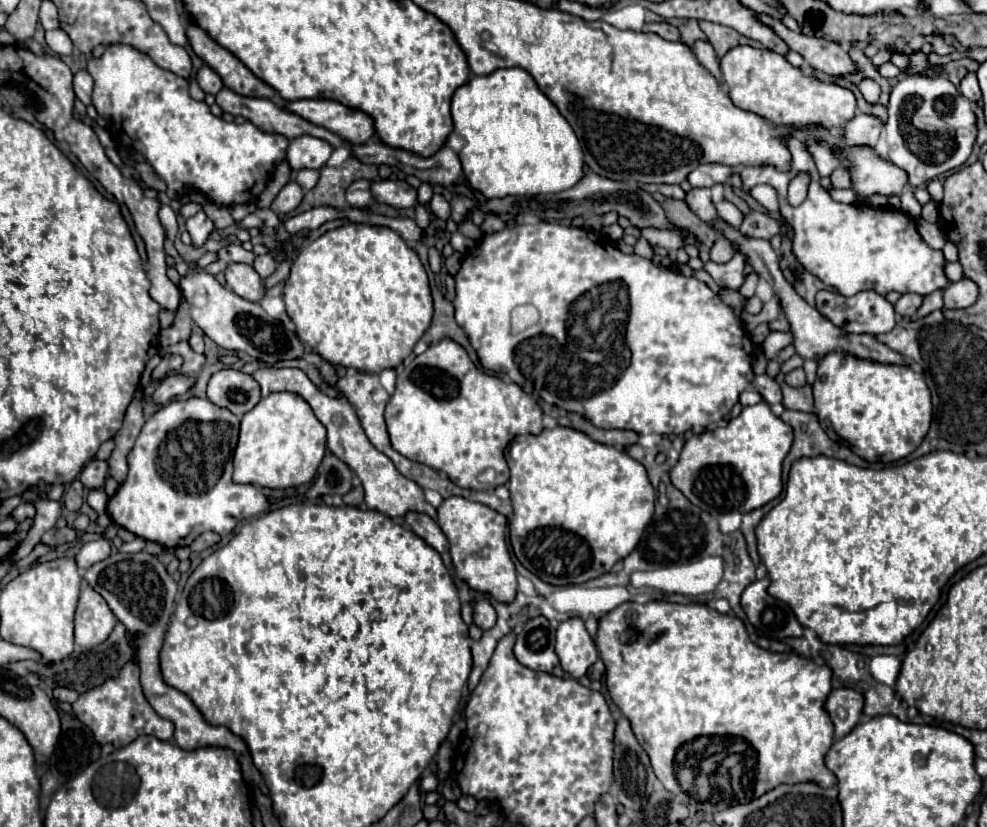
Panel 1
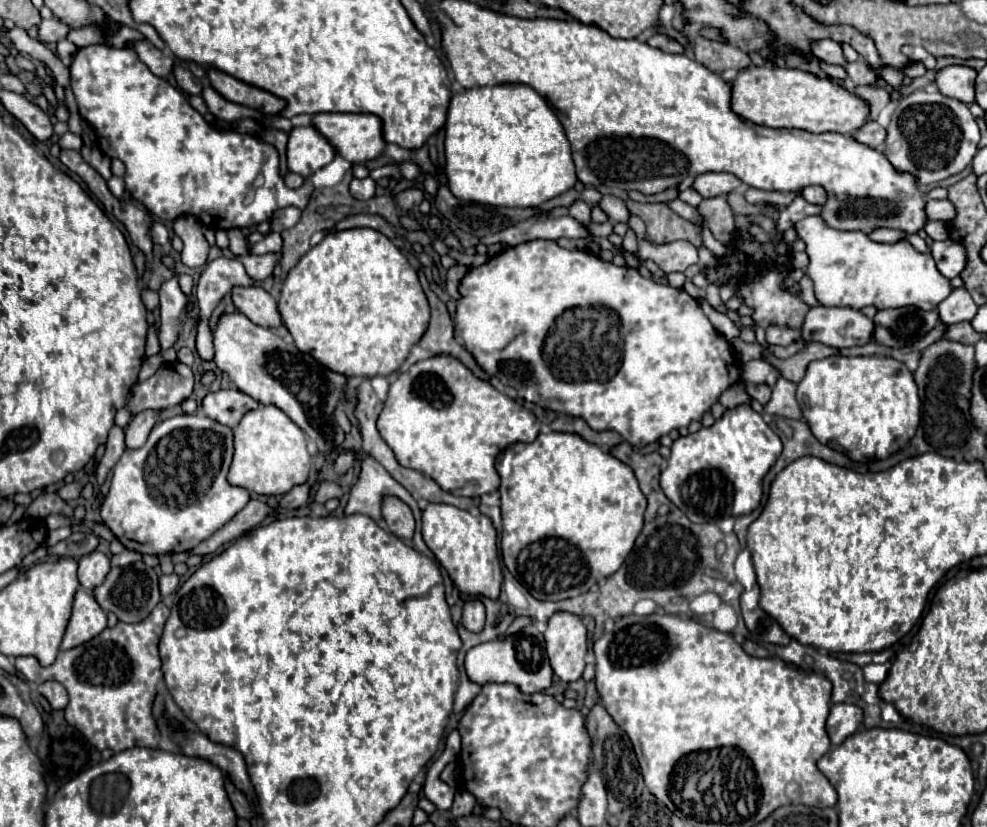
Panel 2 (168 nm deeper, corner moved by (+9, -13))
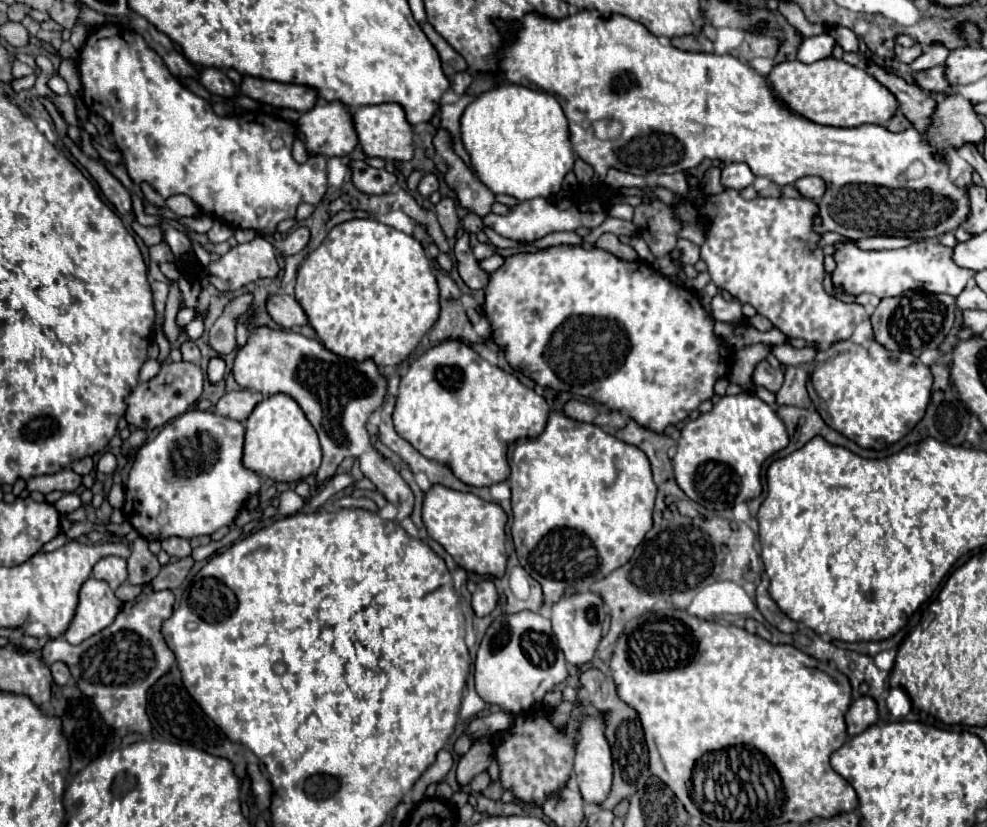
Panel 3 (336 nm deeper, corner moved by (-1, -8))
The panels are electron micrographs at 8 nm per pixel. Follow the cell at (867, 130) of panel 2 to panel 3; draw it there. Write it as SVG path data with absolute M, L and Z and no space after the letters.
M899 111L899 115L893 115L889 121L887 121L887 125L885 125L885 129L887 131L891 131L891 133L899 133L899 131L905 131L909 127L909 121L907 121L907 117Z

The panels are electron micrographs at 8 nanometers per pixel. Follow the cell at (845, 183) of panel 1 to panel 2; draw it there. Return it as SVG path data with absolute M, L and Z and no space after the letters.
M805 186L805 188L801 190L801 196L803 196L807 202L819 204L819 206L827 200L827 194L825 194L825 190L823 190L821 186Z

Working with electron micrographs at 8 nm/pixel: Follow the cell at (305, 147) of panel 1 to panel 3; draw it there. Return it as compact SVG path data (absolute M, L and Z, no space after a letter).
M319 101L311 111L305 111L299 117L297 129L305 137L309 155L343 157L357 145L351 115L341 103Z

